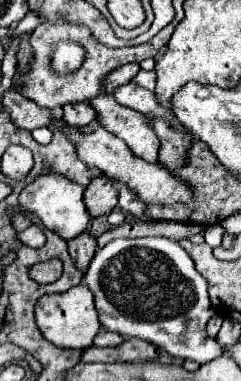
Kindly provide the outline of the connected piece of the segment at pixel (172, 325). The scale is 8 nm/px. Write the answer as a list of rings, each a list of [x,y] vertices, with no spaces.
[[[116,238],[100,248],[82,282],[94,294],[94,304],[104,330],[128,338],[142,338],[174,358],[210,362],[222,354],[222,346],[208,338],[204,326],[216,314],[208,300],[206,280],[194,270],[188,252],[168,238]]]

